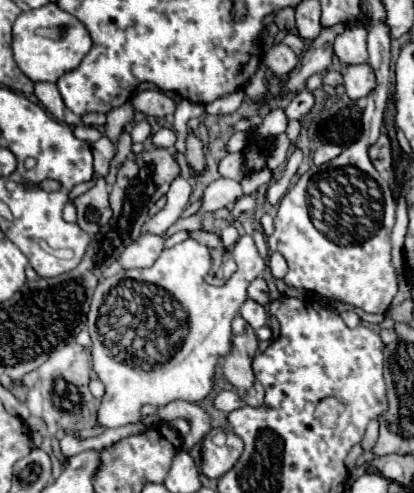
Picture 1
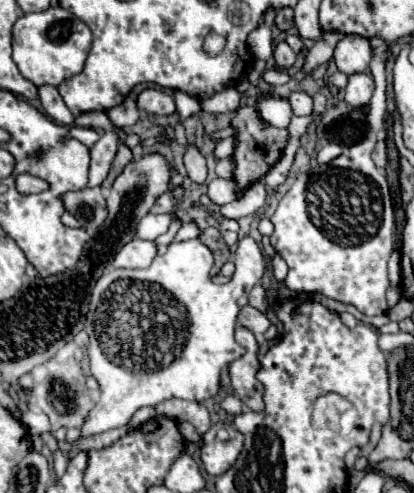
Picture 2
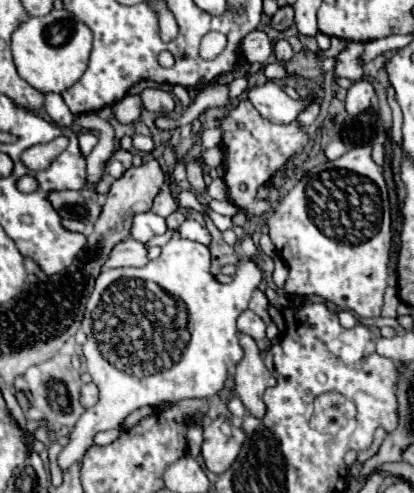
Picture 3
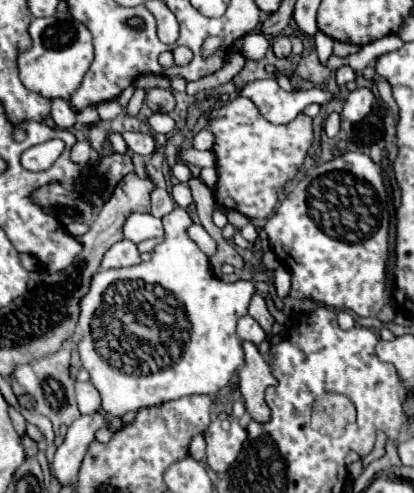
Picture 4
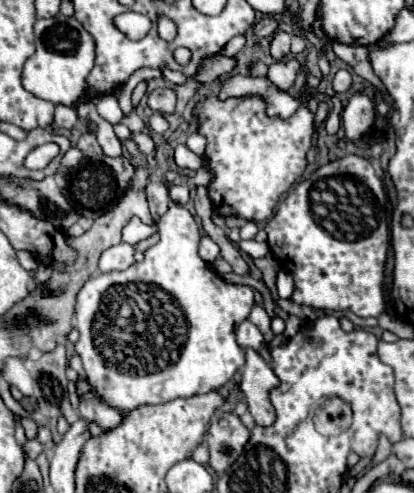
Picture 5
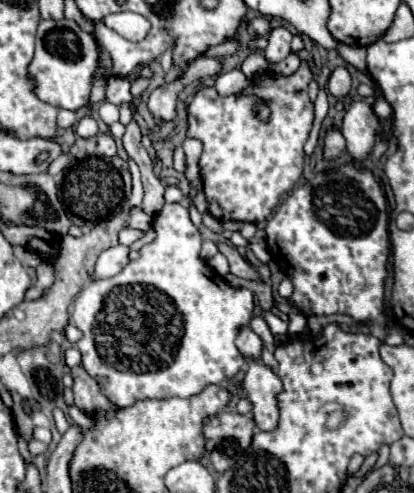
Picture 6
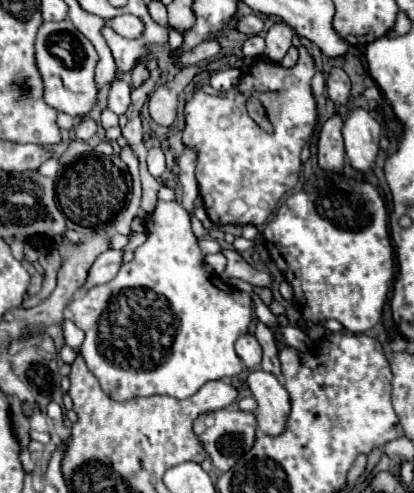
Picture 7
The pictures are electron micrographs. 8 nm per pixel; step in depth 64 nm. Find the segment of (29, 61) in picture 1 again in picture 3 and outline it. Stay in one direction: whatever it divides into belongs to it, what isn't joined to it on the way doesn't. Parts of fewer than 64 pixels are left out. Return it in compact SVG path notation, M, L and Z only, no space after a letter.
M52 10L48 16L30 18L20 24L12 36L12 54L22 80L42 94L64 94L88 68L88 58L92 50L90 28L76 20L68 10Z

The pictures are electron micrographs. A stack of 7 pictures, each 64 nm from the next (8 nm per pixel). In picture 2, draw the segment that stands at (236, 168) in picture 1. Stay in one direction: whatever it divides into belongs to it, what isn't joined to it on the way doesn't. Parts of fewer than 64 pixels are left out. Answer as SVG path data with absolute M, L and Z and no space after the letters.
M232 158L219 160L216 165L216 174L222 178L232 178L234 172L234 161Z

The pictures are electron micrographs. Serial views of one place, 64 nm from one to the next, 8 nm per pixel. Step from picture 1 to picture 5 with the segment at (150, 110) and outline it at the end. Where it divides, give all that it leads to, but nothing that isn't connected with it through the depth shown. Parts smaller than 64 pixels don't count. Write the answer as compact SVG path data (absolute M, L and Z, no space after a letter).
M156 88L148 94L148 106L152 112L160 112L162 116L174 114L176 108L176 92L174 88Z

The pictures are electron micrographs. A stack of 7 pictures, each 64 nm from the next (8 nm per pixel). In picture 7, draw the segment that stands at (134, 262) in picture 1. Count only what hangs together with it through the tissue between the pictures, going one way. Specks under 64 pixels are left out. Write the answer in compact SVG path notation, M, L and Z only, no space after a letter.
M106 250L106 252L102 252L96 258L96 262L92 264L92 268L88 272L88 280L84 282L82 290L88 290L88 288L92 288L96 284L110 282L118 274L120 266L122 266L122 250Z

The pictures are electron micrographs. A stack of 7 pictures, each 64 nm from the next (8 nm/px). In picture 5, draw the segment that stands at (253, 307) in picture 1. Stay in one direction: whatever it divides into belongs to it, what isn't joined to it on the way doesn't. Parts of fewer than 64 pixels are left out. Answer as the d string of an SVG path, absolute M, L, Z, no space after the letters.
M246 320L236 328L236 342L242 350L252 348L252 350L258 352L260 346L264 344L264 336L260 334L260 330L250 320Z

